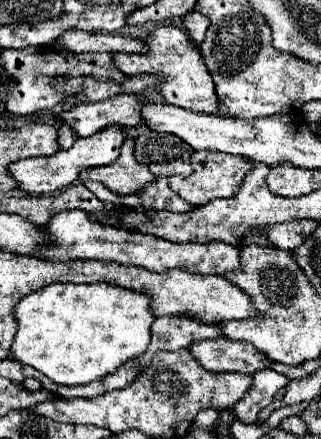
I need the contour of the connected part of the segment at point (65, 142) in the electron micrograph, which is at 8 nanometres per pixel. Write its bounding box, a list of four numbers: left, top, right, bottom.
[58,125,78,151]

